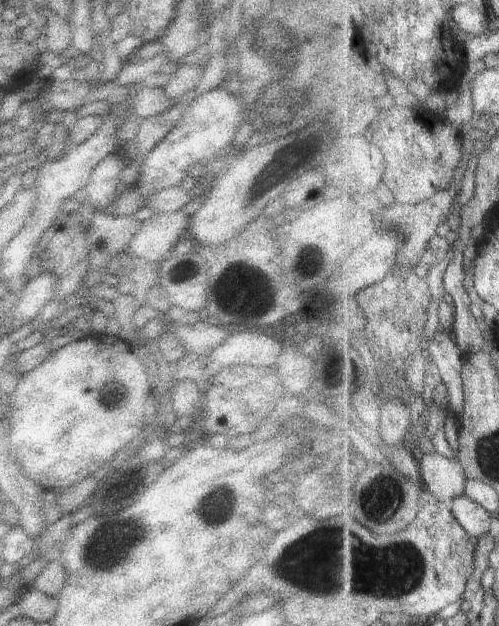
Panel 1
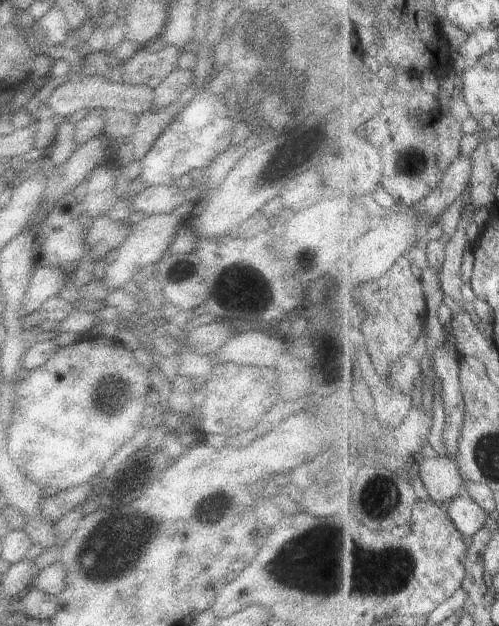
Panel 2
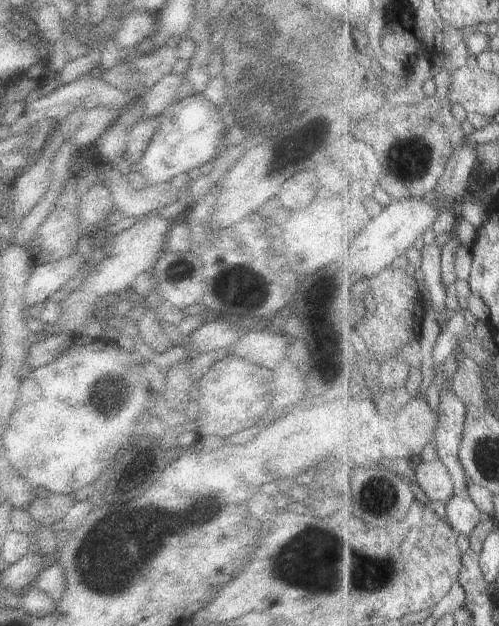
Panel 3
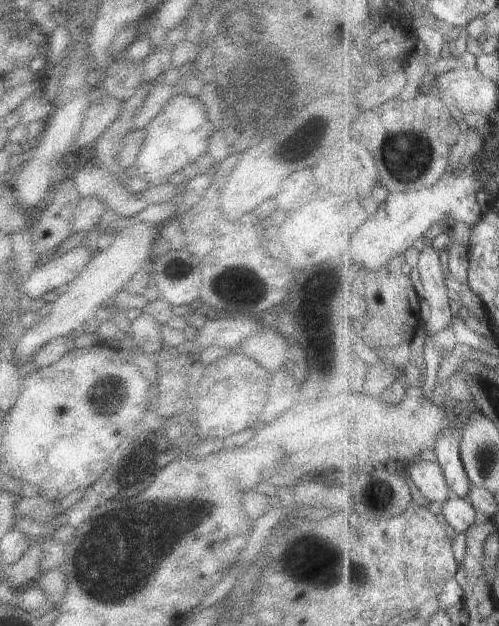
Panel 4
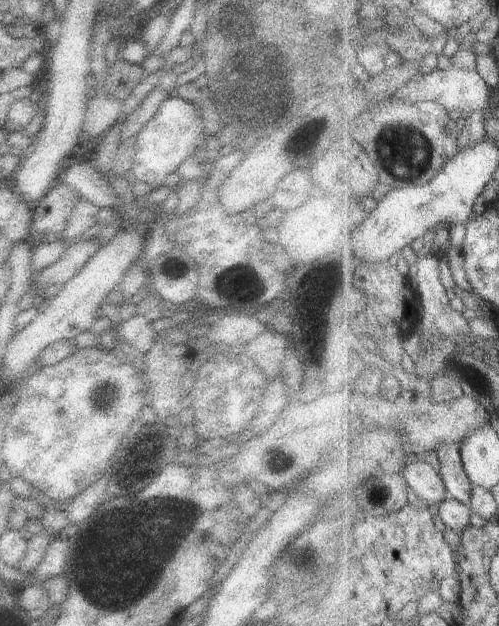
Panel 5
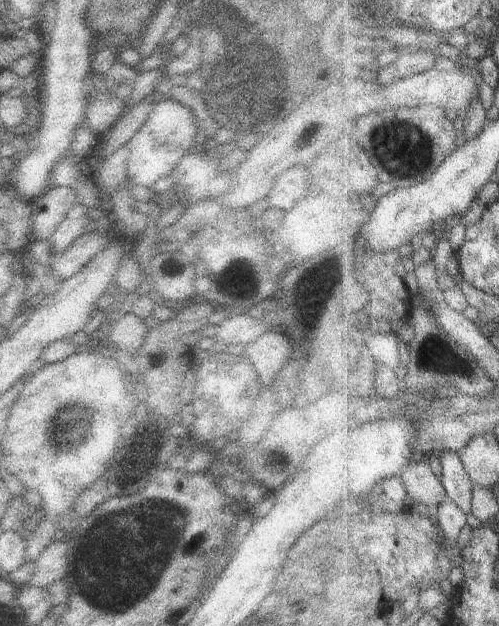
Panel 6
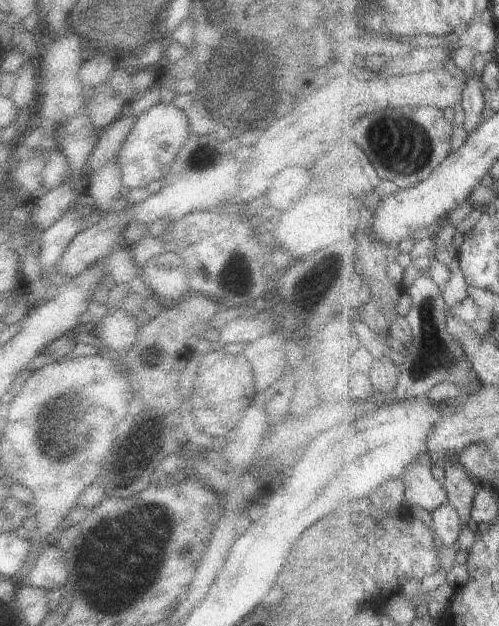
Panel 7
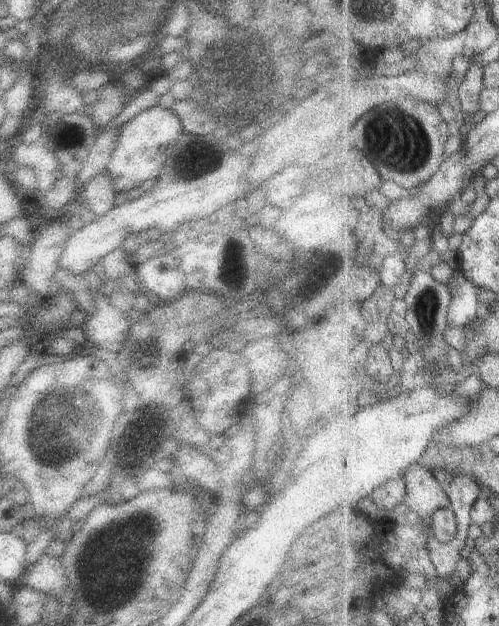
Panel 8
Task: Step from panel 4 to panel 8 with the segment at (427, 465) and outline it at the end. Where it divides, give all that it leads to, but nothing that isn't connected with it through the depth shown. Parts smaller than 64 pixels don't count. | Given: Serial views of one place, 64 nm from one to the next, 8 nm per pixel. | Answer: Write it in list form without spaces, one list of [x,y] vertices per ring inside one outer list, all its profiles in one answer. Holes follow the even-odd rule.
[[[414,463],[403,474],[403,480],[406,484],[404,504],[422,518],[450,506],[449,495],[431,470]]]

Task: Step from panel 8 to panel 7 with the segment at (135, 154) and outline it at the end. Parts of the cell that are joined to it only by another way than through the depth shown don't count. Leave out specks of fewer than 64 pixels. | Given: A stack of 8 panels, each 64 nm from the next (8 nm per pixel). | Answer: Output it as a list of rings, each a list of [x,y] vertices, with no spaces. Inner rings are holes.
[[[157,103],[149,110],[138,114],[139,118],[131,126],[123,146],[118,150],[117,166],[121,172],[121,187],[127,190],[134,187],[149,186],[153,180],[163,179],[171,164],[175,162],[175,154],[179,146],[191,136],[191,126],[187,114],[171,103]]]

